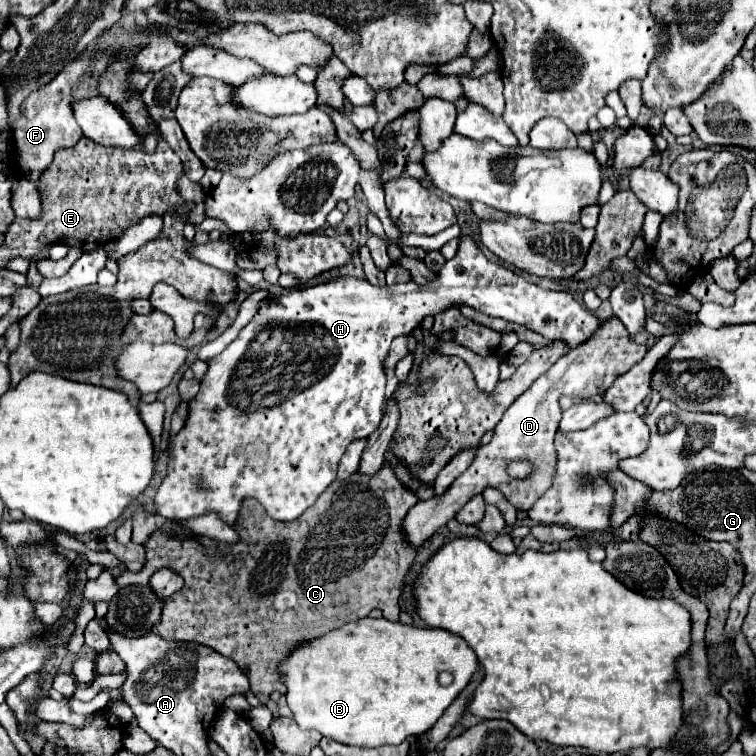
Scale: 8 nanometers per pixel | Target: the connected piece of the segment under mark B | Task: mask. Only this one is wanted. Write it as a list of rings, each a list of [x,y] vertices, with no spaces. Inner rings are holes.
[[[360,618],[352,624],[344,624],[340,630],[330,630],[318,638],[312,638],[312,640],[306,640],[306,642],[300,642],[290,654],[288,658],[284,658],[280,664],[278,664],[278,676],[280,680],[284,682],[284,686],[288,688],[288,706],[294,714],[294,720],[296,724],[302,728],[302,730],[318,730],[322,736],[328,736],[336,742],[344,742],[346,746],[364,746],[364,748],[378,748],[378,746],[386,746],[386,744],[402,744],[408,736],[418,736],[418,734],[424,734],[426,730],[430,730],[434,726],[434,722],[442,716],[442,712],[450,706],[450,702],[466,688],[466,684],[470,682],[472,674],[476,672],[478,668],[478,660],[476,660],[476,654],[474,650],[456,634],[448,632],[448,630],[440,630],[440,628],[416,628],[416,626],[406,626],[406,624],[400,624],[400,622],[390,622],[386,618]],[[440,672],[450,672],[454,676],[454,682],[450,686],[442,686],[438,682],[438,674]]]

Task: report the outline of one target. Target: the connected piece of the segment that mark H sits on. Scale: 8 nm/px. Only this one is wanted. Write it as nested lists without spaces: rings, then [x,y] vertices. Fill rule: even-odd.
[[[472,236],[460,238],[456,256],[442,266],[436,280],[424,286],[406,282],[378,288],[366,278],[338,276],[318,286],[276,294],[272,300],[264,298],[256,316],[241,330],[237,340],[222,354],[208,360],[208,372],[200,382],[200,392],[190,402],[188,422],[174,438],[174,460],[168,464],[168,476],[154,498],[158,514],[168,520],[186,520],[214,510],[232,526],[242,500],[256,498],[274,520],[296,520],[336,478],[338,462],[348,444],[356,438],[370,436],[378,428],[386,406],[384,360],[390,352],[392,338],[410,334],[428,314],[436,316],[462,304],[482,314],[522,324],[548,340],[560,338],[570,348],[586,342],[602,324],[570,292],[544,290],[490,262]],[[270,324],[288,324],[288,338],[276,338],[276,350],[272,348],[274,338],[266,346],[256,344],[258,334]]]

